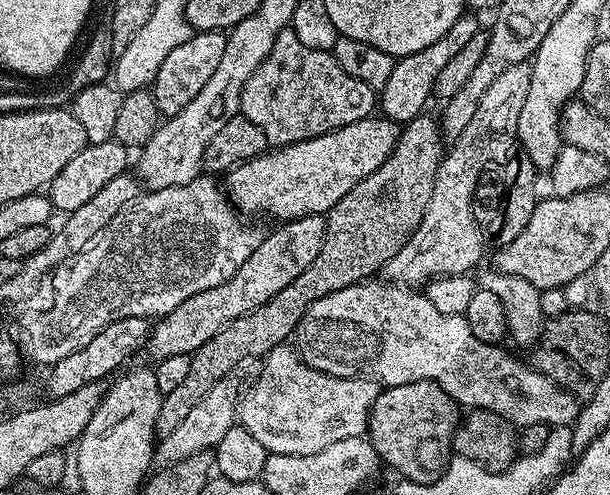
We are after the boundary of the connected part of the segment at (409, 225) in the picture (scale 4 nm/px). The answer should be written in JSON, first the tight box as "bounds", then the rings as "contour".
{"bounds":[154,112,444,435],"contour":[[[423,112],[411,122],[401,127],[396,148],[348,196],[340,200],[340,204],[332,207],[326,215],[326,235],[324,244],[320,244],[320,252],[316,252],[316,260],[288,284],[272,300],[260,304],[260,308],[252,308],[244,316],[232,320],[208,344],[204,344],[192,355],[188,377],[180,383],[180,388],[164,395],[160,404],[160,416],[154,421],[155,431],[159,435],[172,432],[184,421],[184,416],[196,408],[196,404],[236,364],[245,358],[261,359],[272,348],[283,345],[286,338],[295,333],[308,308],[320,296],[328,296],[328,292],[340,292],[340,288],[348,288],[357,282],[373,279],[374,274],[381,271],[404,248],[404,244],[416,232],[420,220],[430,203],[432,184],[436,184],[436,172],[444,157],[444,135],[437,117],[429,118]]]}

